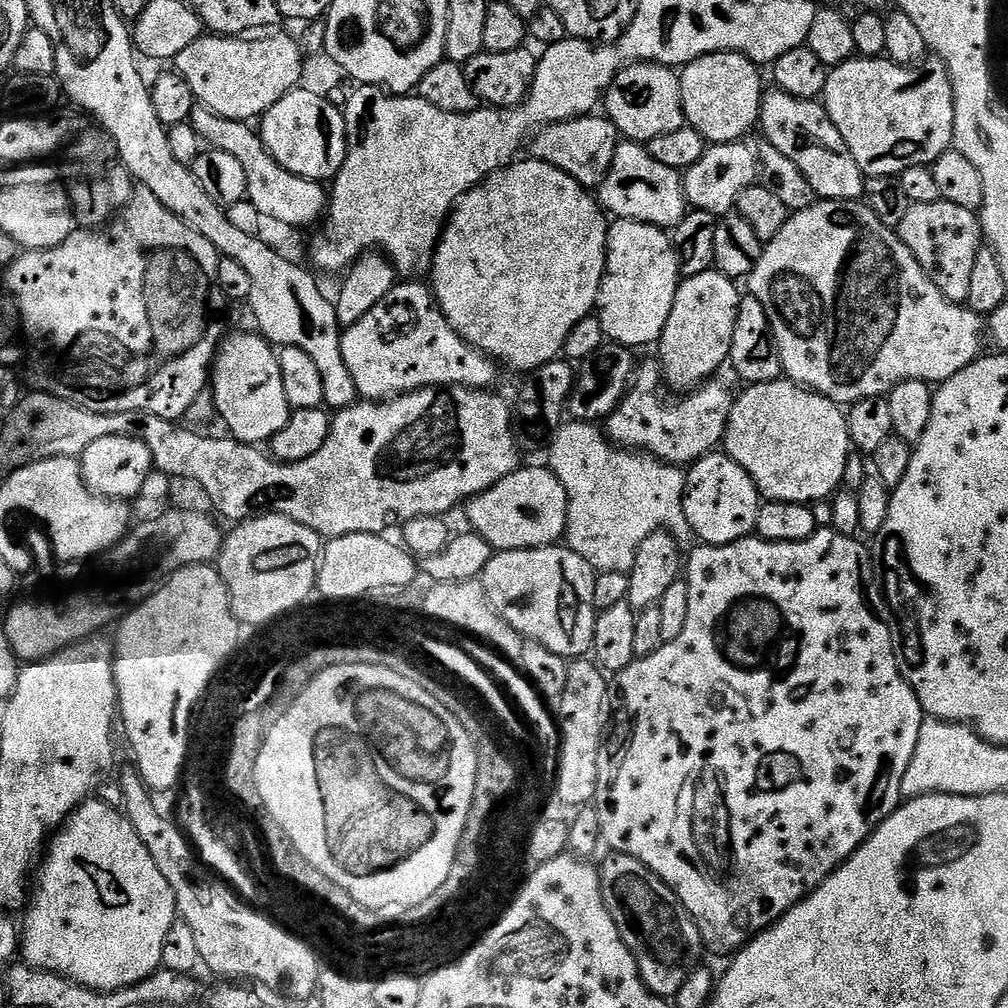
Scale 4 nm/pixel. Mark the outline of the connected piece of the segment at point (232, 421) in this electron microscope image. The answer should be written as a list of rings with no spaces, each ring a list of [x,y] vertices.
[[[236,332],[233,336],[231,333],[220,341],[216,349],[216,359],[212,361],[210,369],[210,389],[216,404],[215,415],[220,420],[224,419],[224,424],[228,427],[227,435],[242,444],[260,446],[263,445],[263,440],[264,443],[271,441],[272,436],[278,434],[278,430],[288,425],[290,409],[286,402],[286,389],[282,387],[282,370],[277,349],[263,336],[252,332]]]

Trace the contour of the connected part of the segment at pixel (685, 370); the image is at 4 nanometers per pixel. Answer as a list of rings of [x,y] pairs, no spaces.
[[[709,270],[702,274],[683,277],[674,294],[674,306],[670,306],[670,318],[662,330],[658,341],[660,356],[658,363],[662,369],[662,380],[673,388],[673,393],[687,394],[696,391],[702,384],[707,384],[720,367],[730,360],[730,346],[734,342],[734,322],[738,318],[738,306],[742,292],[736,289],[737,281],[719,270]]]

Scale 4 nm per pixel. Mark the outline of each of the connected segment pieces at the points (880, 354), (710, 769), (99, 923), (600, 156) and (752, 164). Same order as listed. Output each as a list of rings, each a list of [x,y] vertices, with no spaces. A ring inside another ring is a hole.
[[[817,199],[806,210],[793,212],[788,217],[786,226],[778,230],[778,234],[764,244],[764,252],[758,258],[751,276],[747,277],[747,291],[762,307],[766,309],[766,318],[770,318],[772,336],[776,340],[776,349],[782,358],[784,376],[794,384],[802,384],[814,392],[821,392],[826,398],[841,406],[851,406],[860,400],[874,398],[875,396],[887,397],[894,386],[898,386],[907,380],[925,380],[927,384],[939,386],[945,384],[958,370],[966,370],[974,361],[980,359],[984,340],[986,344],[986,320],[977,312],[971,312],[964,304],[956,304],[948,300],[930,282],[928,275],[918,266],[914,254],[900,241],[899,235],[893,229],[888,228],[874,214],[874,210],[867,203],[859,200],[822,200]]]
[[[820,528],[810,538],[806,538],[797,544],[790,542],[770,542],[762,540],[755,535],[745,536],[743,540],[735,540],[729,544],[704,544],[696,546],[692,553],[686,556],[686,579],[690,590],[690,614],[686,618],[686,627],[678,638],[661,644],[659,650],[649,656],[642,656],[633,660],[626,670],[615,673],[610,684],[610,723],[606,728],[606,735],[600,746],[598,758],[598,786],[596,787],[596,799],[594,807],[600,823],[600,838],[605,845],[612,847],[613,853],[621,856],[629,856],[635,860],[641,860],[644,865],[666,886],[674,890],[674,894],[686,906],[686,910],[694,918],[698,930],[704,939],[705,949],[712,952],[728,952],[735,954],[749,944],[759,932],[765,932],[801,900],[806,899],[815,888],[822,886],[826,878],[831,876],[840,865],[844,864],[855,854],[858,849],[872,836],[874,829],[890,814],[894,814],[902,803],[900,791],[902,790],[902,778],[906,778],[906,770],[910,766],[910,758],[914,758],[914,746],[918,746],[918,734],[922,730],[922,722],[926,719],[924,708],[918,702],[914,690],[904,677],[901,661],[898,659],[898,644],[894,639],[893,629],[887,619],[879,620],[872,613],[868,605],[868,596],[864,593],[864,571],[868,568],[868,552],[859,544],[859,539],[843,536],[835,528]]]
[[[96,799],[85,800],[51,837],[22,916],[18,948],[23,963],[32,968],[65,976],[75,984],[106,993],[132,988],[161,971],[162,942],[166,942],[166,933],[178,913],[170,882],[154,866],[150,850],[142,846],[142,838],[134,834],[127,816],[119,807],[111,808]]]
[[[589,114],[575,120],[563,120],[541,127],[530,140],[531,159],[541,160],[550,166],[558,166],[558,170],[570,174],[586,189],[599,189],[614,162],[614,154],[618,145],[622,143],[622,137],[607,115],[596,115]]]
[[[748,142],[714,144],[705,147],[702,158],[683,173],[684,196],[695,211],[723,218],[735,209],[742,192],[757,183],[759,171],[757,149],[751,148]]]

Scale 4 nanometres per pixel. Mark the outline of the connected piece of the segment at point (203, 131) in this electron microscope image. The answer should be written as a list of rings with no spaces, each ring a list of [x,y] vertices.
[[[197,106],[192,110],[190,123],[207,145],[217,151],[232,154],[241,163],[246,175],[246,198],[257,207],[260,215],[299,228],[307,228],[306,226],[317,219],[318,222],[325,215],[327,189],[319,181],[291,174],[280,163],[276,163],[273,156],[265,149],[257,129],[247,121],[224,119],[203,106]]]

